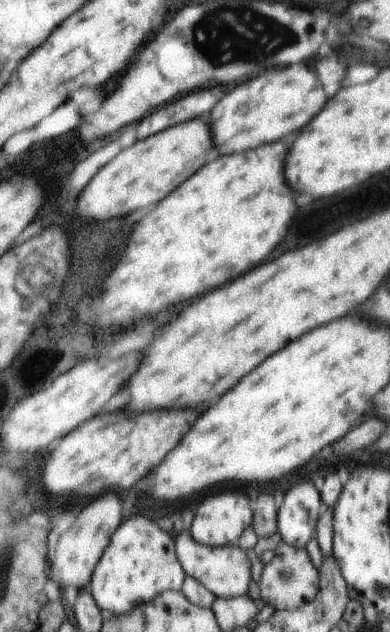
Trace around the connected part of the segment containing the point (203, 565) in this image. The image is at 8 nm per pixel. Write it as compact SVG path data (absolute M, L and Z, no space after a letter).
M179 531L174 537L175 553L186 576L199 580L216 598L237 598L248 594L252 564L246 552L235 545L204 545L197 542L189 531Z

